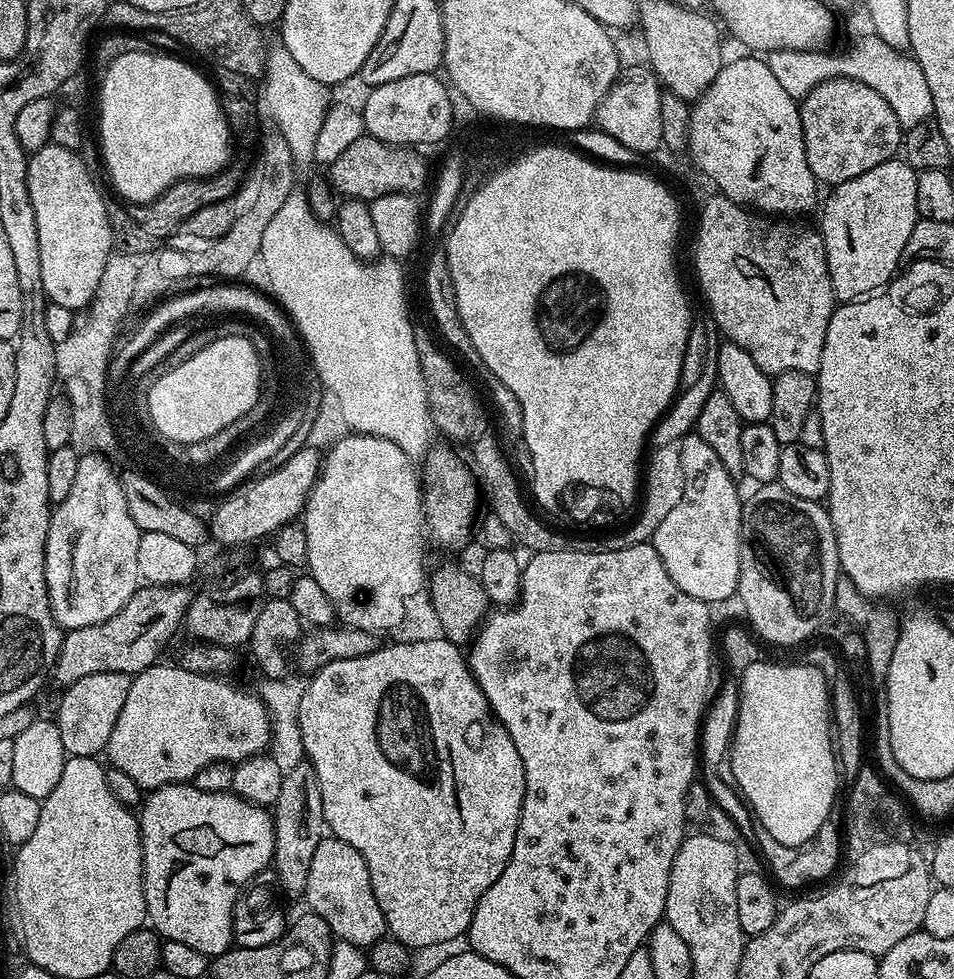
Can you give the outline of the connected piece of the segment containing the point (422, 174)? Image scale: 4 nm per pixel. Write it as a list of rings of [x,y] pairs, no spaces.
[[[363,134],[356,141],[350,142],[332,164],[327,165],[326,179],[332,185],[333,192],[349,200],[371,202],[390,193],[416,194],[428,180],[428,164],[416,152],[419,151],[408,146],[393,146],[387,140],[376,140],[373,136]]]

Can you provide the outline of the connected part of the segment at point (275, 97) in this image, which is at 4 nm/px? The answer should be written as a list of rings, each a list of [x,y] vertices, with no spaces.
[[[282,46],[269,47],[266,52],[266,71],[262,77],[262,100],[266,105],[266,112],[272,115],[277,124],[279,135],[283,136],[286,146],[290,146],[290,154],[297,165],[311,161],[315,154],[315,143],[318,132],[322,127],[330,107],[329,85],[318,82],[318,78],[310,78],[294,57],[290,50]]]

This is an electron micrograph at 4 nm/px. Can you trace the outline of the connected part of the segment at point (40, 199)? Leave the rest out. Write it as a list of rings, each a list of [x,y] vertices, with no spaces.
[[[51,142],[28,157],[28,189],[30,202],[34,202],[34,214],[38,218],[38,250],[42,253],[44,295],[55,307],[73,310],[88,308],[95,298],[106,262],[114,253],[112,220],[108,217],[104,196],[82,157],[80,152],[71,152]]]

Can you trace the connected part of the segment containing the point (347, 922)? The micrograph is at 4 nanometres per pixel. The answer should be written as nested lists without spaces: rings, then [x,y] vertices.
[[[328,834],[318,842],[302,896],[308,899],[307,907],[318,914],[326,926],[330,926],[337,941],[368,950],[383,940],[388,932],[386,918],[382,918],[382,910],[378,907],[378,898],[374,898],[370,870],[362,854],[337,836]]]

